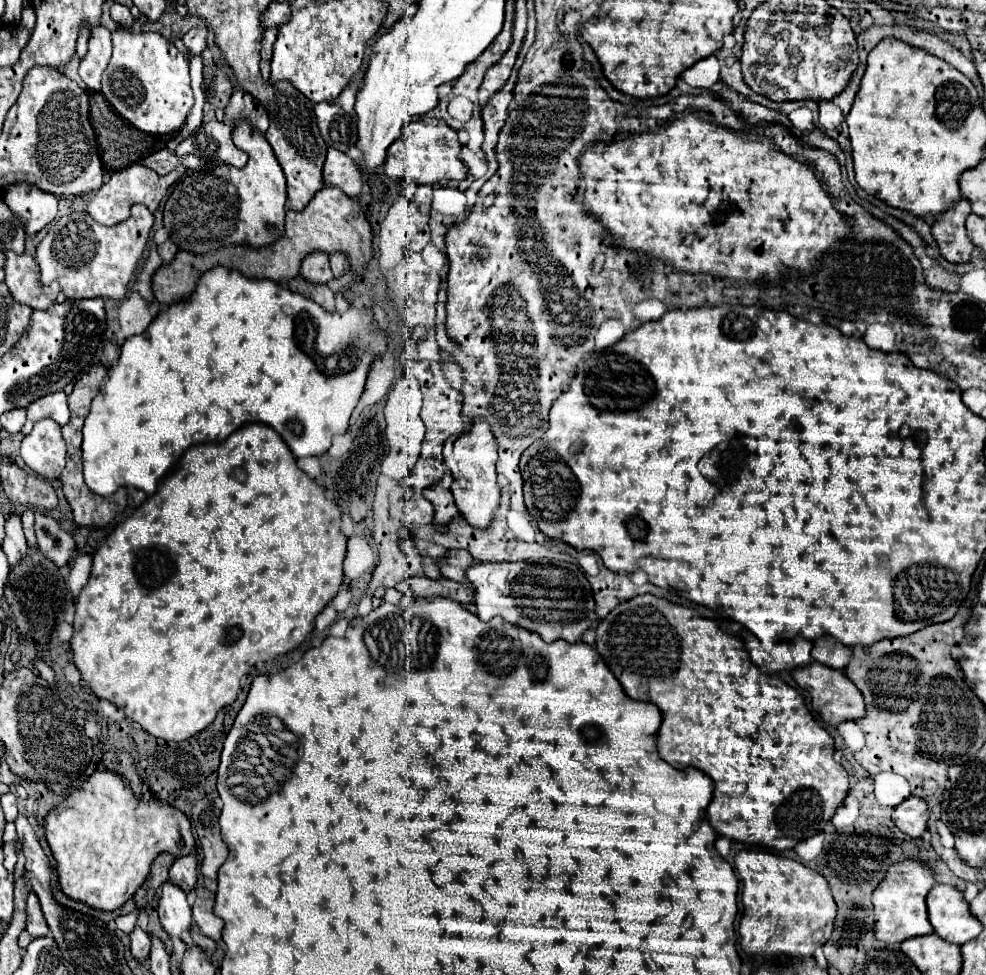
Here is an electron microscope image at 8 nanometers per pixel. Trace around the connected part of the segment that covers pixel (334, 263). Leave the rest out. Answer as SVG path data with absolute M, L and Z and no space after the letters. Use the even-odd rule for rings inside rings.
M332 253L330 255L330 267L332 267L332 273L334 273L336 279L344 275L344 263L346 263L346 255L344 253Z

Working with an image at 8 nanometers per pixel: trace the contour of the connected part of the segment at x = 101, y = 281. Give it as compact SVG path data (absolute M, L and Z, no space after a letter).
M134 205L132 215L116 227L104 227L96 223L86 211L54 219L48 225L46 237L36 247L36 261L42 273L40 281L44 285L58 281L68 299L102 297L122 301L146 249L152 223L154 217L146 205Z

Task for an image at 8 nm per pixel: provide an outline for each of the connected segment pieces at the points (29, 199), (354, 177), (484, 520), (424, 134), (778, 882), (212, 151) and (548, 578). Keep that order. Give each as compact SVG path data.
M14 183L4 195L4 203L16 217L20 217L28 237L36 235L56 217L56 201L58 199L52 193L40 191L28 183Z
M328 147L326 163L324 163L324 181L326 185L340 187L348 197L358 197L364 187L364 179L360 175L358 165L342 151Z
M474 421L468 433L460 437L450 437L444 443L444 463L454 477L452 483L454 501L458 505L460 515L474 529L488 529L500 505L500 485L496 481L496 469L494 469L496 459L498 459L498 443L486 421Z
M412 119L404 125L402 135L388 147L384 161L384 175L390 179L412 179L416 183L442 183L442 181L464 181L468 165L460 159L462 143L452 127L444 121Z
M742 849L734 863L742 881L740 897L744 905L738 933L740 945L748 955L762 955L764 959L810 957L818 945L830 939L836 903L828 881L818 871L796 859L752 849Z
M220 121L202 123L186 141L176 147L174 153L178 157L192 153L204 161L220 161L238 169L248 161L248 153L240 151L232 141L232 125Z
M478 563L468 569L466 577L476 589L476 607L482 621L490 621L492 617L500 615L504 621L516 627L538 633L546 643L558 639L576 643L598 621L590 583L584 577L584 571L574 563Z

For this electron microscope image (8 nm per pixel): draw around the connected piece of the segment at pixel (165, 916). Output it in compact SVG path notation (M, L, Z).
M170 881L162 885L160 893L162 895L158 903L158 915L164 931L170 937L188 939L188 933L194 925L194 917L192 917L192 907L186 899L186 893L182 889L176 889L176 885L172 885Z

